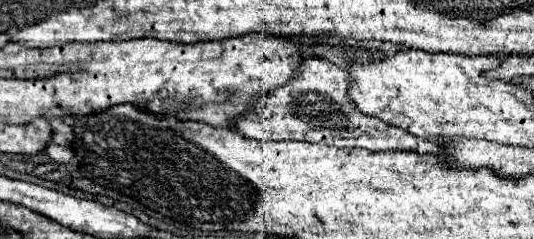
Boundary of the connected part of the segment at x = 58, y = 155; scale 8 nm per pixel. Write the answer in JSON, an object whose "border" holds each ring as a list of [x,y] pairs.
{"border":[[[49,142],[49,146],[45,148],[45,154],[47,154],[51,160],[63,162],[63,164],[67,164],[67,162],[73,158],[73,152],[71,152],[67,146],[59,146],[59,144],[55,144],[55,142]]]}

